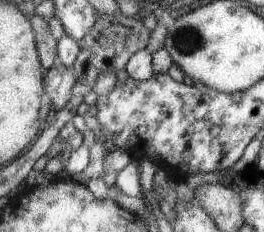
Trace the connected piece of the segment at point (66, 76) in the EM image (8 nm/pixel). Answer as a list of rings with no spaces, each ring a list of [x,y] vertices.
[[[55,64],[47,72],[47,76],[45,76],[45,92],[47,92],[51,106],[54,106],[55,110],[63,108],[71,98],[76,78],[73,67],[65,68],[65,66]]]

